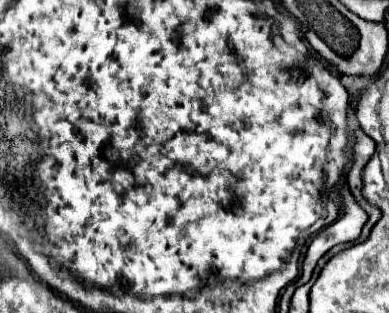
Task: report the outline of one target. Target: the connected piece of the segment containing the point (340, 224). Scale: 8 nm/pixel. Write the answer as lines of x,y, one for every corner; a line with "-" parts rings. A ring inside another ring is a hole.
343,188
341,190
343,194
343,212
341,216
329,224
327,228
323,228
315,240
311,242
309,250
307,250
307,256
303,260
303,268
305,268
305,274
303,278
307,280
311,276
311,270
317,266
317,260
329,252
333,246
337,244
343,244
343,242
353,242
355,238
359,238
361,234
361,228
363,224
367,222
367,214
365,210
355,202
355,198
351,196
349,188
-
309,274
309,276
307,276

